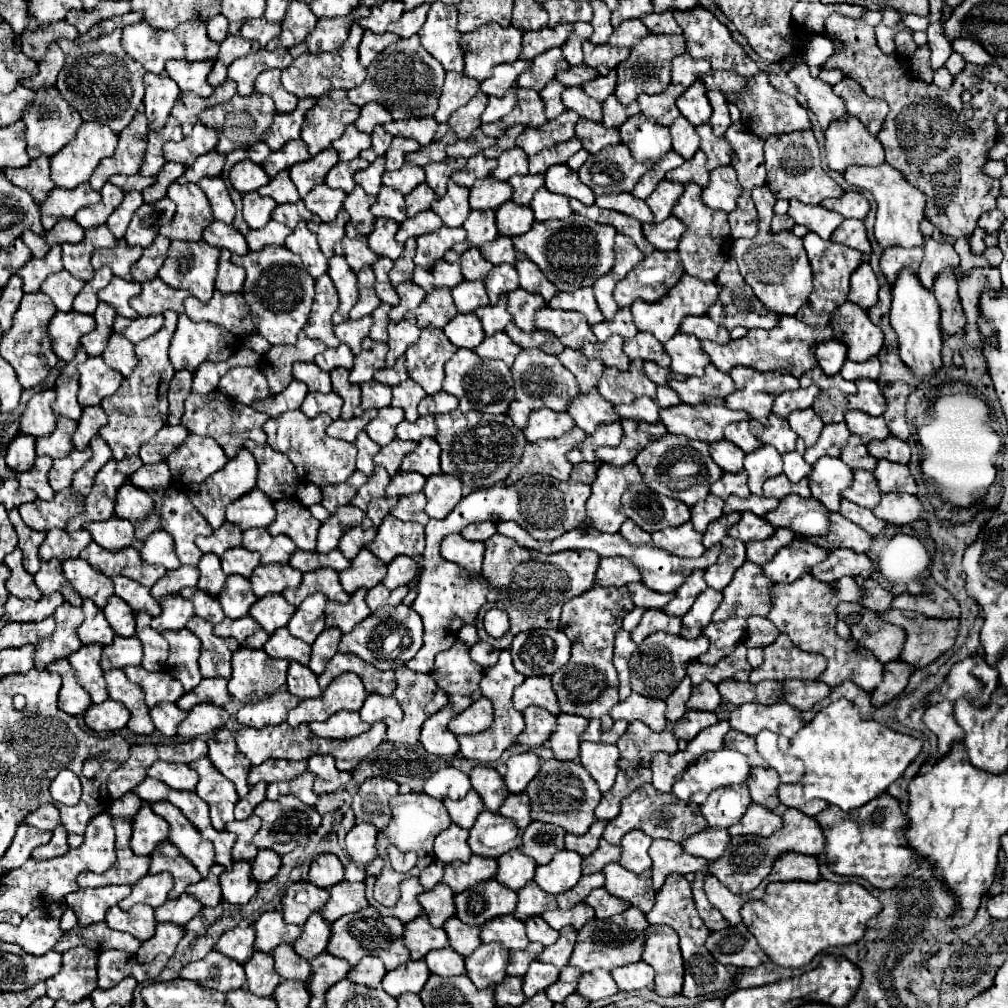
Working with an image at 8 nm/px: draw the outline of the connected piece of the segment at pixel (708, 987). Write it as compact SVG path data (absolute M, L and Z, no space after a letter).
M671 873L671 877L667 877L667 881L663 885L663 891L659 891L657 897L655 897L655 905L653 905L651 913L647 913L647 919L651 921L651 925L669 925L669 927L673 927L677 931L679 939L681 939L681 953L683 953L683 963L685 963L685 983L683 983L681 993L685 997L707 995L707 993L713 993L713 991L725 991L725 989L733 987L739 981L739 977L741 977L739 967L721 965L707 951L705 939L711 935L711 931L705 927L703 919L699 917L699 913L695 909L691 883L685 879L685 875Z

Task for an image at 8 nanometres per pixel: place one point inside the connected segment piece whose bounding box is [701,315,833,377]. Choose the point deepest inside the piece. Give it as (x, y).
(788, 348)

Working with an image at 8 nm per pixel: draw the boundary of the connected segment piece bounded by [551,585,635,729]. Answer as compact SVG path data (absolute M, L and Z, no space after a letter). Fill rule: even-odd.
M591 587L587 593L573 597L571 601L567 601L563 605L561 611L561 629L563 633L567 633L567 637L571 639L573 647L571 647L571 659L567 665L563 665L551 679L553 679L553 689L557 693L559 699L559 709L561 713L571 713L571 715L581 715L587 719L599 719L605 729L611 729L613 719L609 717L609 709L619 703L619 691L617 691L617 671L611 663L613 659L613 643L615 643L615 633L621 629L621 621L627 613L633 611L633 601L631 597L623 591L623 589L615 589L615 587Z

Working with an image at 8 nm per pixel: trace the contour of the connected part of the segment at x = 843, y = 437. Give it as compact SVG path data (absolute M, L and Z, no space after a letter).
M831 423L831 425L825 425L823 427L823 433L819 437L819 441L809 447L805 451L805 461L809 465L815 465L815 461L823 455L831 455L831 457L839 457L841 451L843 451L843 445L847 445L851 433L847 429L845 423Z

